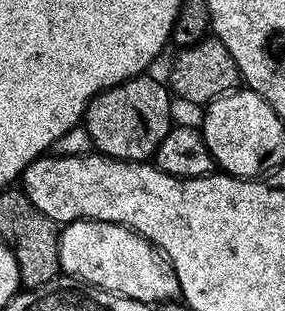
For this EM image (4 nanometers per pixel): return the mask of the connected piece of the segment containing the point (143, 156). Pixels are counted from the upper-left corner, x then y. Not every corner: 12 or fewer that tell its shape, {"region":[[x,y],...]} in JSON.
{"region":[[130,78],[88,104],[98,153],[154,159],[173,125],[162,81]]}

